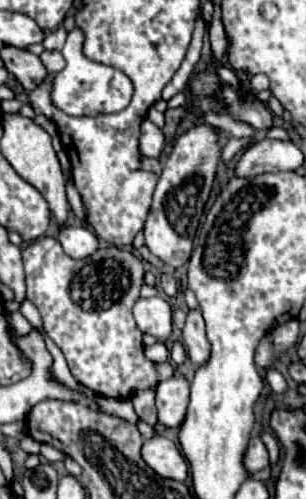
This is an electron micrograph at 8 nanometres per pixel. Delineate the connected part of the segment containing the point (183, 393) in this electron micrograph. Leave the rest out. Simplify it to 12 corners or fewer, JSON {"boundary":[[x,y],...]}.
{"boundary":[[175,373],[155,393],[157,421],[179,427],[189,403],[189,383]]}

